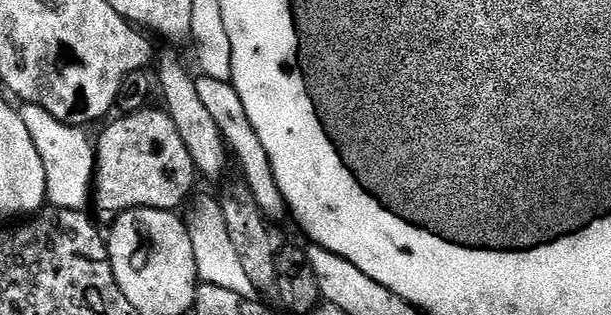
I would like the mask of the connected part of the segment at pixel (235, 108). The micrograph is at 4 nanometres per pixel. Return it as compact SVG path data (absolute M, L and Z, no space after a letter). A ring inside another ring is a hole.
M202 76L196 81L196 92L200 92L200 100L204 108L208 108L212 120L216 120L216 124L222 130L229 153L233 161L234 158L238 161L243 174L241 177L252 192L252 196L256 196L256 204L260 212L271 223L277 224L282 217L287 217L288 207L276 184L272 160L268 160L268 152L264 152L264 144L260 144L260 136L256 136L256 128L252 128L252 120L248 120L248 112L244 112L244 100L240 100L233 81L225 82Z

